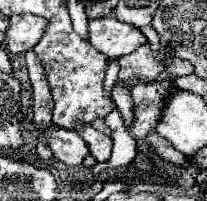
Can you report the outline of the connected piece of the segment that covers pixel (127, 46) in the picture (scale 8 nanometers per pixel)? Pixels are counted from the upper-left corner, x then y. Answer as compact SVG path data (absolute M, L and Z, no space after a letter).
M104 16L88 22L88 40L108 58L120 58L134 52L146 38L130 24L118 22L114 16Z

